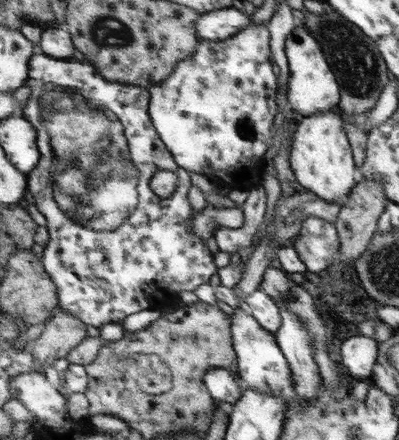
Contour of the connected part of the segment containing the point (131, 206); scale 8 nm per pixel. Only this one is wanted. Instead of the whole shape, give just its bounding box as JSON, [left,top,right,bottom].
[24,51,219,329]

